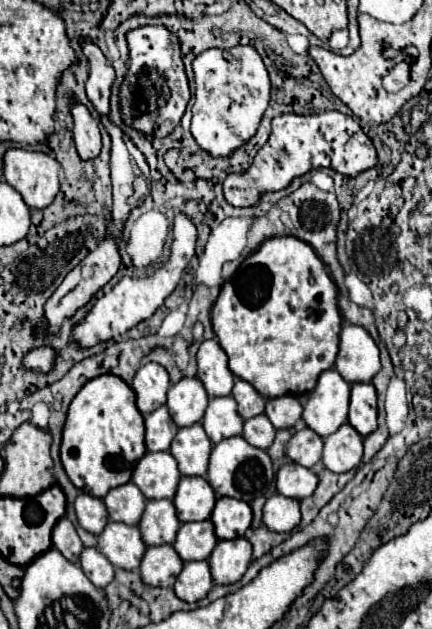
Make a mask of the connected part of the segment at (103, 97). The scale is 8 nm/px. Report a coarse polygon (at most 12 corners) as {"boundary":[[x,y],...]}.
{"boundary":[[82,40],[88,58],[86,94],[108,114],[114,68],[94,42]]}

